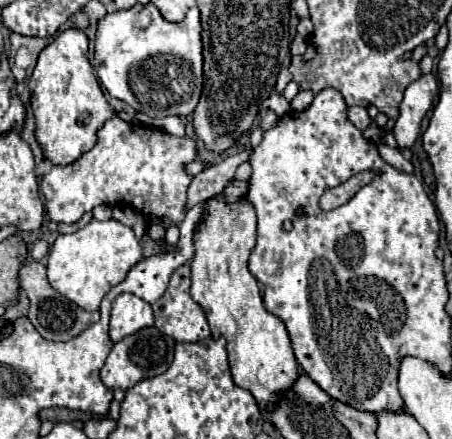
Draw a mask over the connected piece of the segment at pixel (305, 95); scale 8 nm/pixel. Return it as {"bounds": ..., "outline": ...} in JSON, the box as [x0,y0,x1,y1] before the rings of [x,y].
{"bounds":[291,90,313,112],"outline":[[[299,90],[299,94],[291,100],[291,108],[295,112],[299,112],[299,110],[305,110],[311,102],[313,102],[313,92],[311,90]]]}

